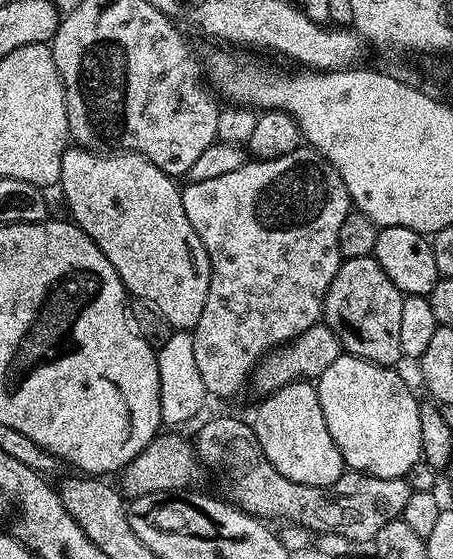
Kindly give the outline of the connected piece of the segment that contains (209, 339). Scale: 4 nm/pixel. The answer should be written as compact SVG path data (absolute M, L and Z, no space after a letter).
M301 145L294 153L286 153L286 157L245 161L242 169L234 169L234 173L225 173L223 177L214 177L210 181L188 183L181 190L180 196L182 209L186 209L186 217L190 220L190 225L194 225L194 233L198 233L202 245L206 245L206 253L210 257L212 270L210 293L206 293L206 309L202 309L202 317L198 317L198 325L190 332L194 341L194 362L198 365L198 373L202 373L202 385L205 392L209 396L217 395L220 399L228 399L246 387L261 357L276 347L292 342L302 333L306 333L306 329L321 322L324 313L324 298L330 289L330 281L334 281L342 262L340 230L350 210L348 190L342 177L338 177L334 165L330 165L330 161L323 159L312 147Z

